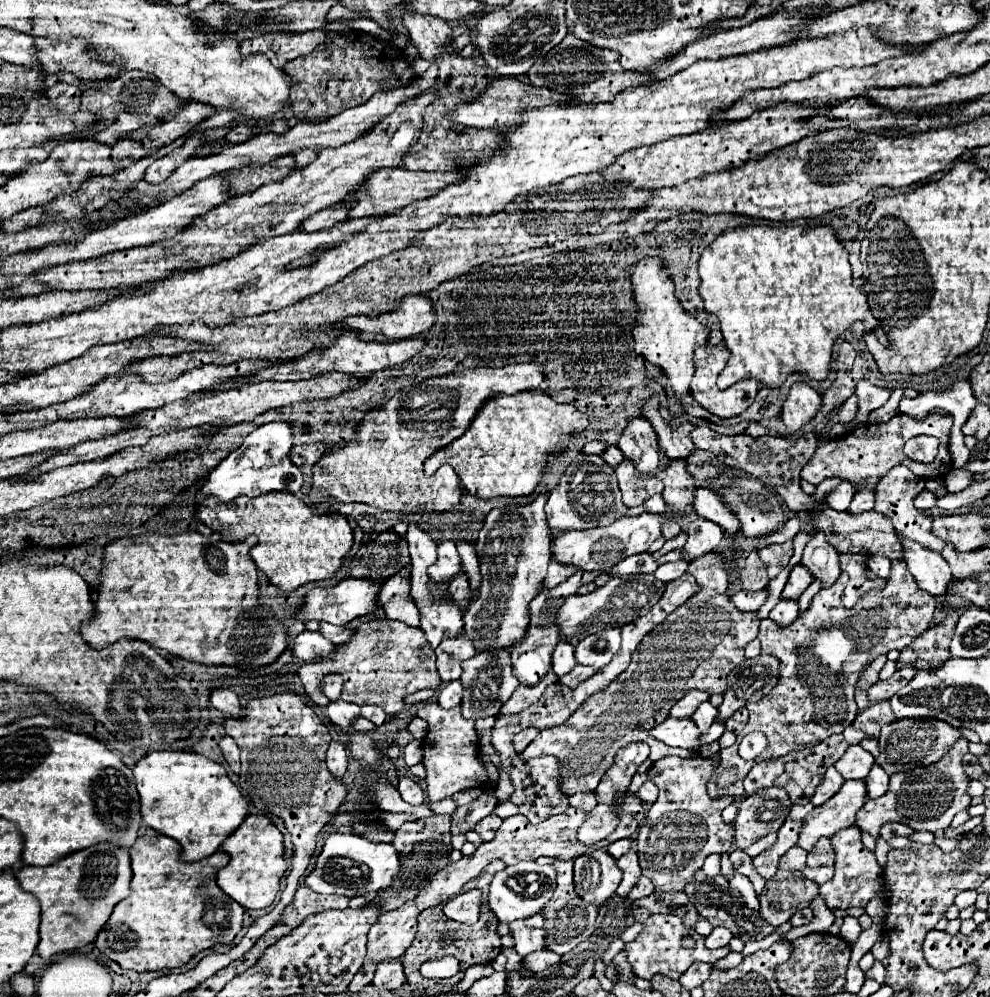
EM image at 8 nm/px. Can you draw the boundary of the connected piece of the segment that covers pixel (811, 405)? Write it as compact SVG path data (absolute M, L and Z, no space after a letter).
M796 381L790 387L790 393L782 407L782 421L786 423L788 433L796 433L804 423L808 423L816 415L820 399L820 393L804 381Z

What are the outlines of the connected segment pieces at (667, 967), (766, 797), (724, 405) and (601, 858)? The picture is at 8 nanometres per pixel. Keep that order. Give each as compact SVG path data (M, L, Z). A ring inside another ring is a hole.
M650 915L644 921L644 931L626 949L628 949L628 961L630 961L636 977L642 977L642 979L652 979L656 973L662 973L670 979L678 979L692 963L704 961L704 963L714 965L718 959L722 959L730 953L730 947L706 949L704 937L698 935L696 931L688 929L678 915ZM682 935L692 935L696 939L696 947L694 949L684 949L682 943L680 943Z
M780 787L762 789L740 801L738 817L734 821L734 841L744 849L768 833L776 833L790 813L792 801Z
M706 343L706 345L698 347L696 353L694 353L694 361L696 361L694 363L696 365L696 373L692 377L692 395L712 415L718 415L722 419L728 419L728 417L740 415L748 405L754 403L754 397L756 397L756 391L758 391L758 381L754 381L752 377L746 379L746 381L734 383L730 389L724 389L724 391L722 389L716 389L716 379L718 379L720 371L724 369L726 361L728 361L728 349L724 345Z
M598 849L586 855L580 855L574 861L574 885L578 895L592 903L602 905L610 899L622 879L622 871L616 865L616 859L606 853L606 849Z

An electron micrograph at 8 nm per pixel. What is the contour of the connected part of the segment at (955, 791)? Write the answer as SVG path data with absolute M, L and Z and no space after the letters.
M958 739L950 753L930 767L912 769L908 773L894 773L890 777L890 789L878 799L868 799L856 815L856 825L870 833L874 839L880 837L880 827L892 821L916 823L916 831L938 831L946 829L958 811L970 805L970 795L966 793L968 775L962 769L962 755L968 749L968 739Z

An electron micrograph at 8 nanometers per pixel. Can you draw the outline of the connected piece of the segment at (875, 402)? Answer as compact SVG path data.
M860 379L856 385L856 395L860 399L858 403L858 415L854 423L848 423L848 427L856 427L856 425L864 425L868 421L868 413L878 409L880 405L884 405L890 397L892 389L888 387L876 387L866 379Z

